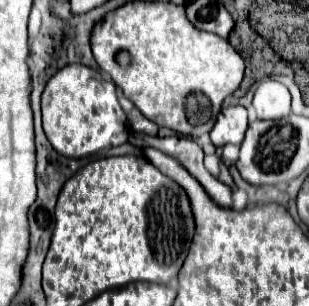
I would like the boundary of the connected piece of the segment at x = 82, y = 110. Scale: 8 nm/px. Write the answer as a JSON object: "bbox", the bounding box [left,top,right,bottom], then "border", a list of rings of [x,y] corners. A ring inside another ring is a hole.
{"bbox":[41,64,127,158],"border":[[[67,64],[57,70],[45,86],[41,106],[47,140],[63,156],[81,158],[127,142],[127,116],[119,106],[115,84],[85,64]]]}

